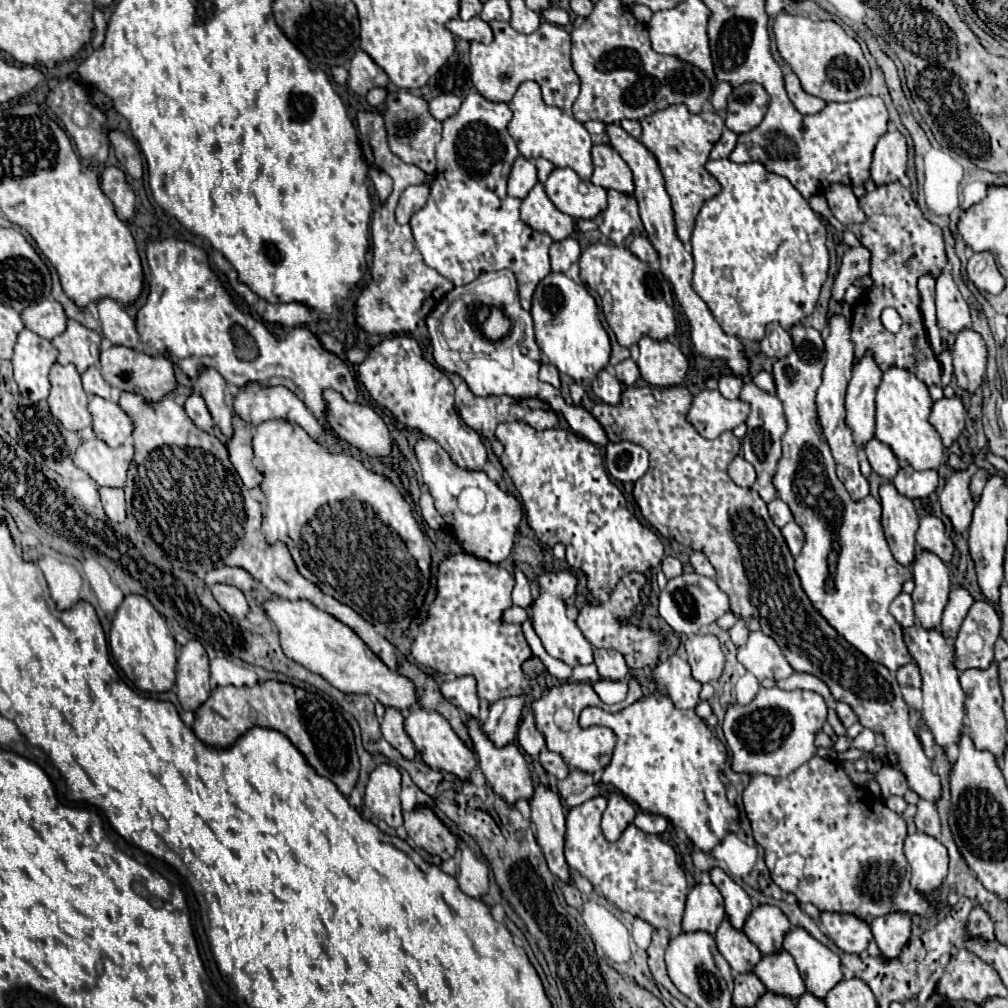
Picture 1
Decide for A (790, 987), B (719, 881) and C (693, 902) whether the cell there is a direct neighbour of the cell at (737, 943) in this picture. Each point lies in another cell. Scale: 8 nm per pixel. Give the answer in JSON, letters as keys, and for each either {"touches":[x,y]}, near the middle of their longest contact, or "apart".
{"A":{"touches":[757,963]},"B":{"touches":[731,924]},"C":{"touches":[719,926]}}

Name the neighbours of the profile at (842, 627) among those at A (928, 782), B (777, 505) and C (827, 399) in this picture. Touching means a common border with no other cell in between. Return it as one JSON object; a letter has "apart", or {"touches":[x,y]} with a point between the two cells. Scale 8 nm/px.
{"A":{"touches":[834,627]},"B":{"touches":[788,506]},"C":{"touches":[824,435]}}

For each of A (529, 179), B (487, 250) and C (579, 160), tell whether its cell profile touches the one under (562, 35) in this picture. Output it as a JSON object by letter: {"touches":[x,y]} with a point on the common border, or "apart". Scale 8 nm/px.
{"A":"apart","B":{"touches":[488,99]},"C":{"touches":[541,95]}}

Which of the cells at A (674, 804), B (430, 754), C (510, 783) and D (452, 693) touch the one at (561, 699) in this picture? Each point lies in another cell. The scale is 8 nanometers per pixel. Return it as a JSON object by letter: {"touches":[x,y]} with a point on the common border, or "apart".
{"A":{"touches":[604,726]},"B":"apart","C":"apart","D":"apart"}

